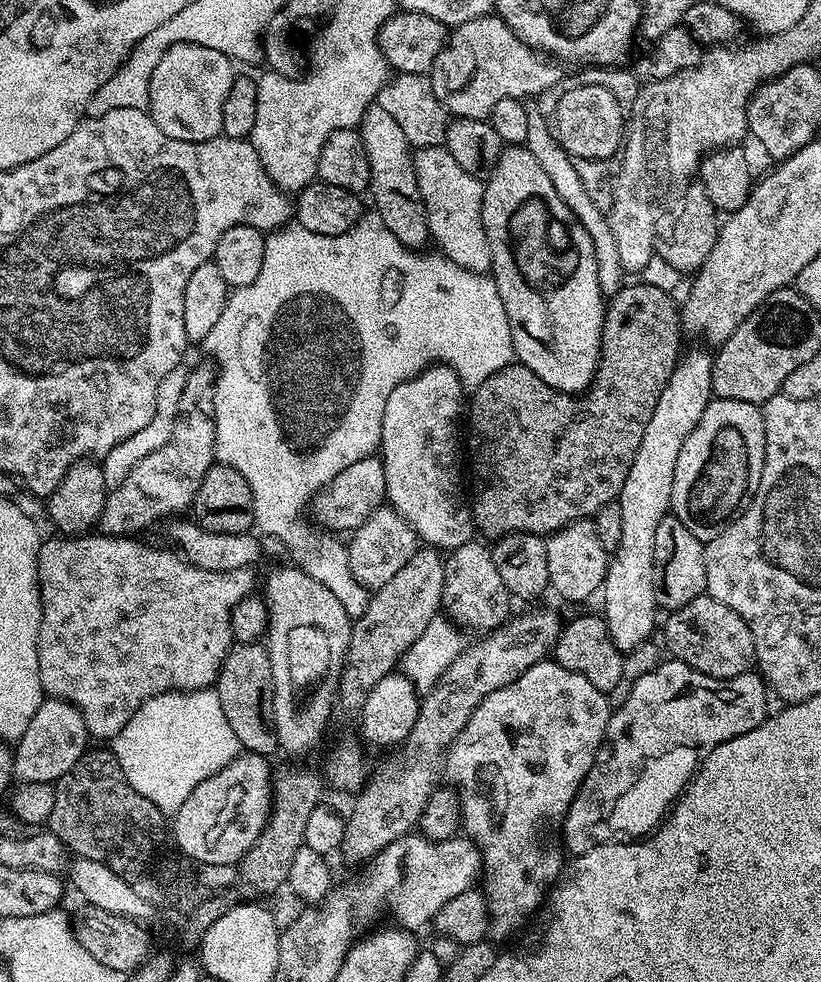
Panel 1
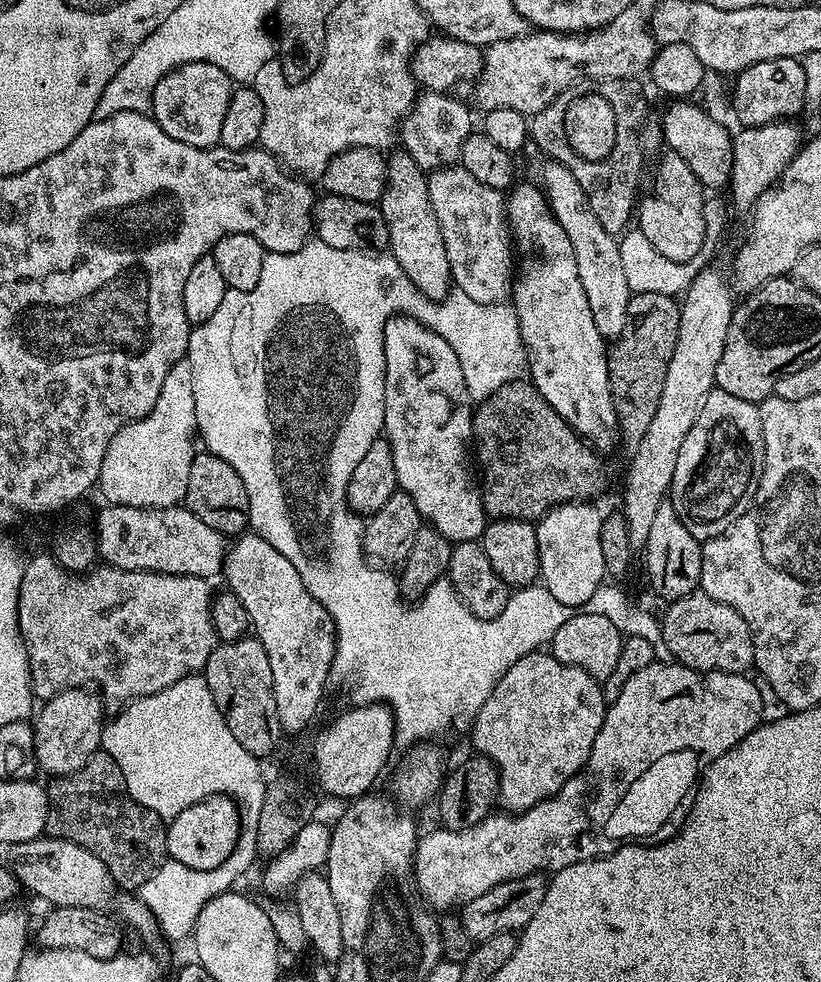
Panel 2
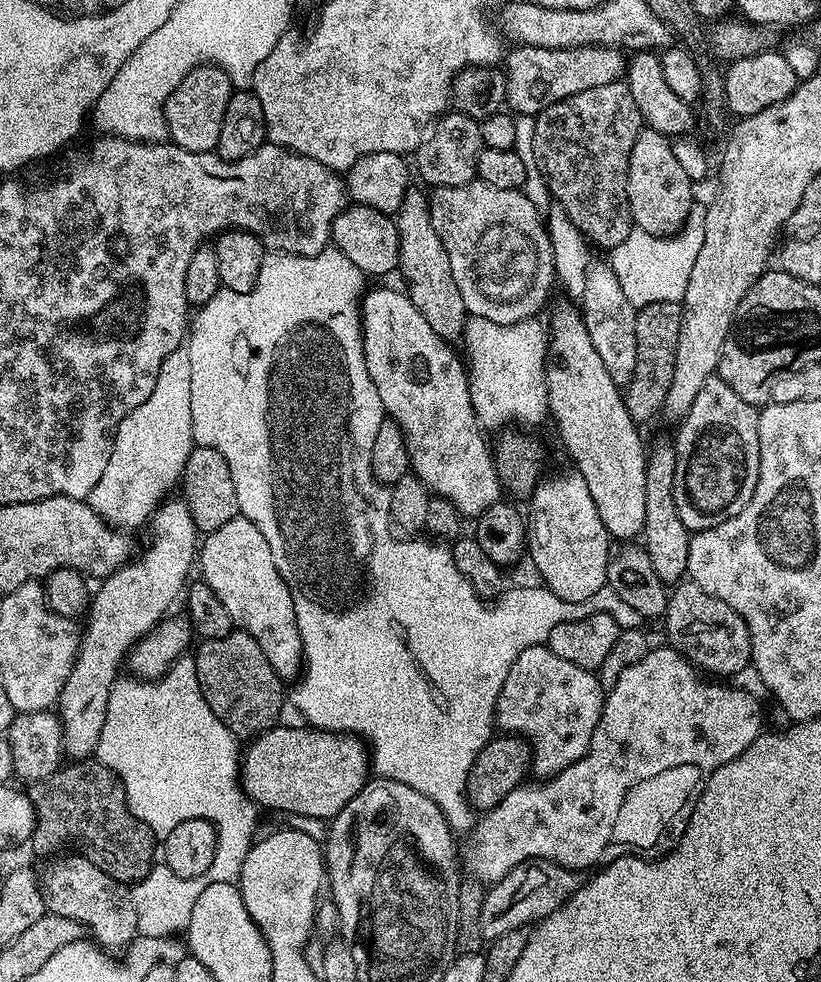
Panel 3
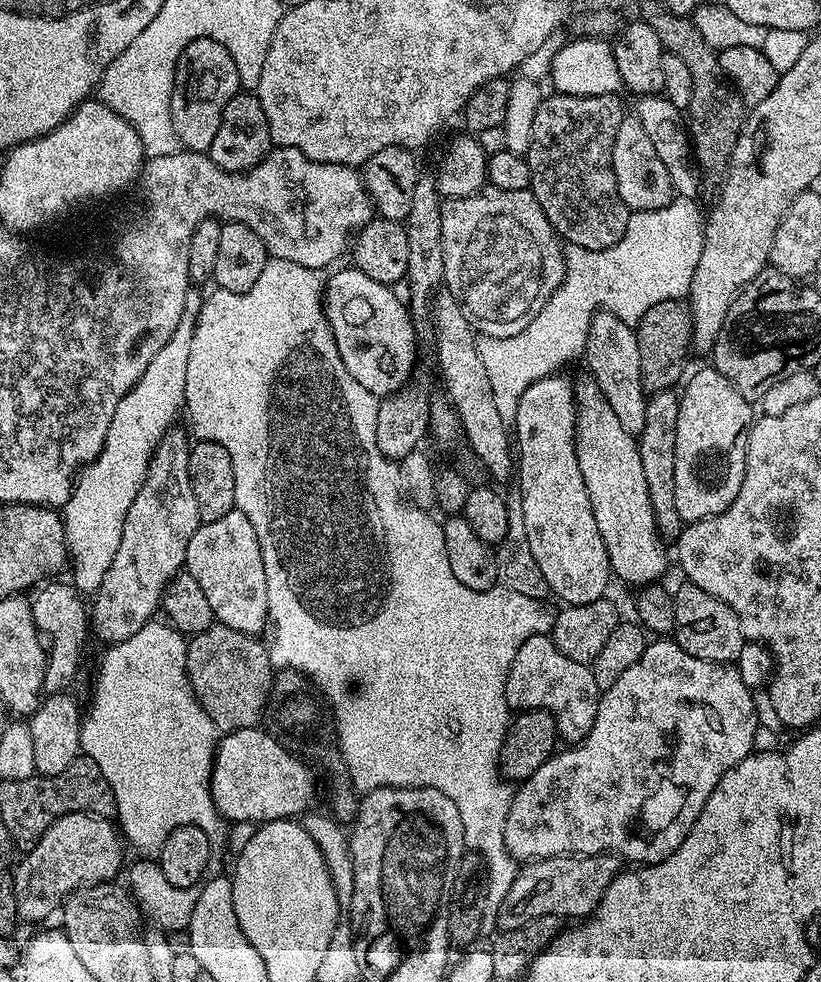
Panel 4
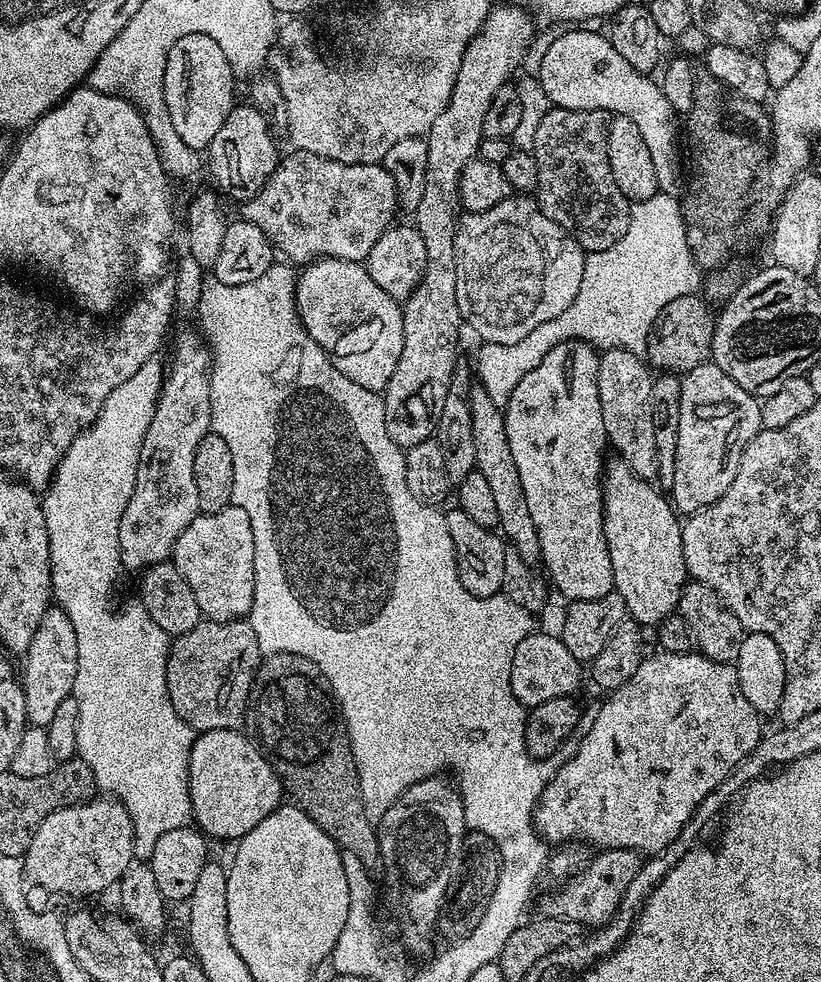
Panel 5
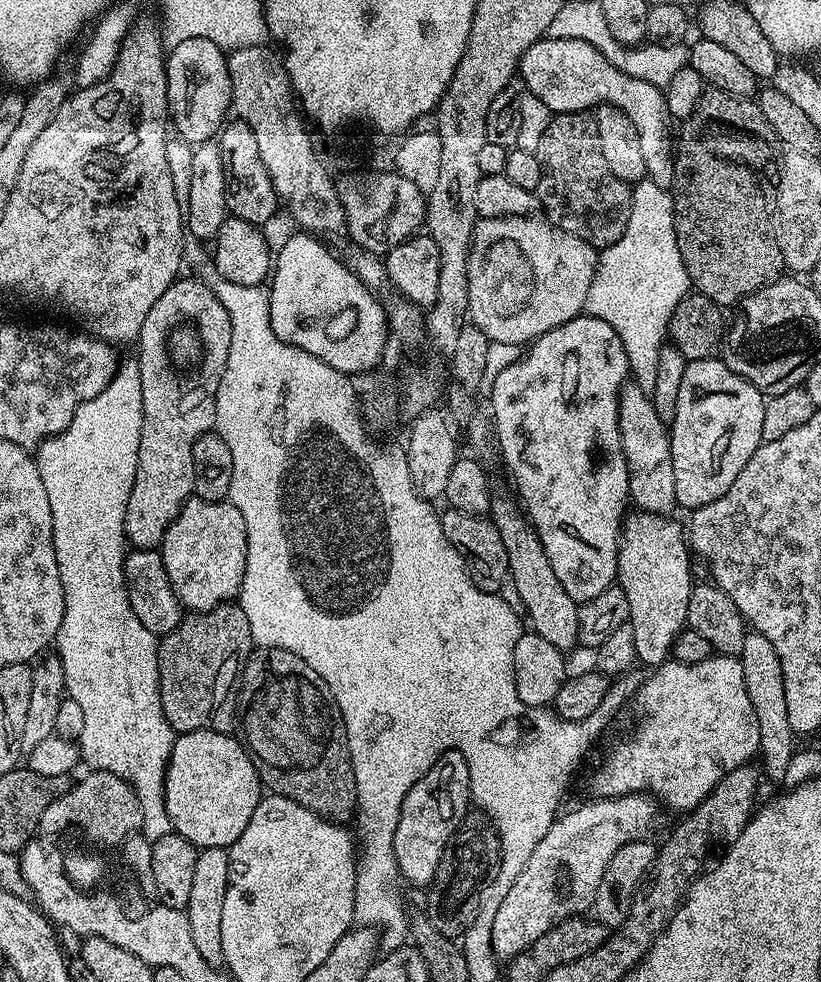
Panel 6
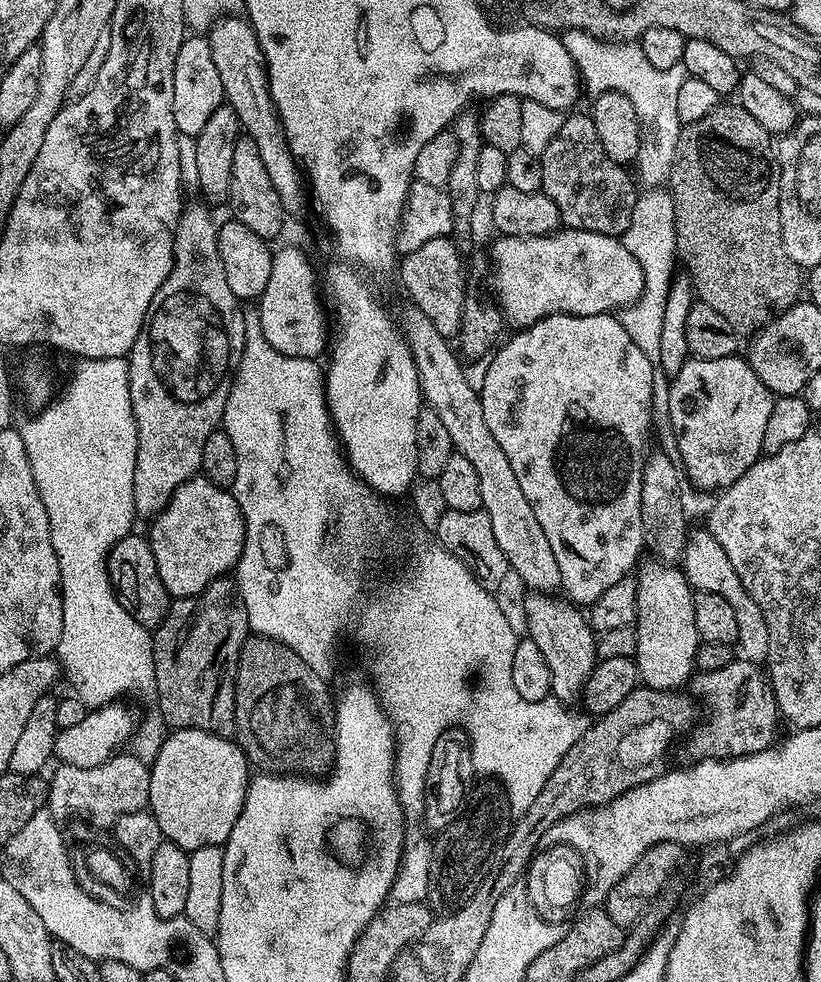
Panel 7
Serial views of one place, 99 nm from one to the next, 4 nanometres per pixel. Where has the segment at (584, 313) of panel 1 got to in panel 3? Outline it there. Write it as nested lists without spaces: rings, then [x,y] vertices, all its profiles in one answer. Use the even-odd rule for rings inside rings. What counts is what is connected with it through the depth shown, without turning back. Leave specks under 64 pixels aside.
[[[575,307],[560,308],[552,316],[544,381],[548,387],[548,412],[556,423],[556,432],[569,458],[576,463],[575,471],[586,482],[590,498],[594,498],[602,526],[606,526],[613,541],[635,541],[643,533],[646,522],[646,444],[640,441],[636,433],[637,421],[633,420],[628,407],[624,405],[621,389],[610,378],[610,374],[606,374],[606,366],[602,358],[598,358],[598,352],[590,342],[590,334],[586,334],[586,326]]]

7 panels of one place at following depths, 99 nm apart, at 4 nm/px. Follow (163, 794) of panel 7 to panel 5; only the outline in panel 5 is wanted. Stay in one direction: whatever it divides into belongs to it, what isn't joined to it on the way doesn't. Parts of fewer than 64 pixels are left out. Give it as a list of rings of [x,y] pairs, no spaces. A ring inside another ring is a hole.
[[[234,728],[210,730],[199,733],[192,741],[188,763],[188,793],[192,803],[192,820],[195,827],[213,841],[216,839],[239,842],[243,836],[250,834],[250,830],[254,830],[254,826],[258,826],[258,822],[262,822],[262,818],[266,818],[275,808],[280,807],[286,796],[280,776],[272,768],[271,759],[265,755],[255,739],[247,740],[244,734]]]

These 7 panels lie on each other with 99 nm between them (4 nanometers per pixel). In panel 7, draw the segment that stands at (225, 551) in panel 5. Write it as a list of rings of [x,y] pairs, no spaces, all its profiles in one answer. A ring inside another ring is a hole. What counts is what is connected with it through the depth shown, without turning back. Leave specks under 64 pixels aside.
[[[202,474],[178,486],[151,524],[146,539],[158,566],[158,578],[172,598],[196,596],[210,582],[227,577],[244,549],[244,519],[236,497]]]

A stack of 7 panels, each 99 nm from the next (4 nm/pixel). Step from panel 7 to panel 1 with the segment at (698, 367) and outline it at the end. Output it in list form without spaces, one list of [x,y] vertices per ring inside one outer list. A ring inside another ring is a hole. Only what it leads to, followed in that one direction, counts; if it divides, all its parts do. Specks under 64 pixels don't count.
[[[713,398],[706,410],[702,410],[702,418],[698,418],[698,426],[690,430],[690,438],[682,442],[682,450],[678,450],[678,466],[674,466],[674,486],[672,487],[671,515],[676,516],[702,542],[718,538],[748,509],[748,504],[758,490],[758,482],[762,478],[764,465],[764,413],[757,405],[750,402],[734,402]]]

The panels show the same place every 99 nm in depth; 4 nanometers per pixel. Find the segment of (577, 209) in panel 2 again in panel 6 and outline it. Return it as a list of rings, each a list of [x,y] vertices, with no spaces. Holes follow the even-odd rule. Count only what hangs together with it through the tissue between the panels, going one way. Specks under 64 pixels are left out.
[[[635,382],[625,383],[618,393],[618,430],[622,438],[622,454],[626,458],[628,467],[628,494],[631,503],[641,512],[653,512],[656,516],[667,517],[671,508],[677,507],[674,494],[674,462],[670,454],[670,432],[665,421],[658,418],[658,414],[652,409],[649,393],[640,389]]]

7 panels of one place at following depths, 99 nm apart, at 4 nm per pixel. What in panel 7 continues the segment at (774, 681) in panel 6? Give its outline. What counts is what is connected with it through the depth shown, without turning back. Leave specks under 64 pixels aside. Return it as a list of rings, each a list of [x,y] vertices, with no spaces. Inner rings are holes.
[[[700,526],[700,529],[689,531],[688,541],[684,547],[684,559],[682,571],[688,583],[696,592],[709,592],[710,594],[722,594],[730,606],[734,606],[734,614],[738,617],[738,638],[734,645],[734,652],[739,659],[751,664],[763,665],[768,658],[770,650],[770,630],[766,630],[766,614],[762,614],[762,606],[750,598],[746,586],[742,586],[742,578],[731,564],[726,550],[718,543],[718,538],[708,531],[707,527]]]

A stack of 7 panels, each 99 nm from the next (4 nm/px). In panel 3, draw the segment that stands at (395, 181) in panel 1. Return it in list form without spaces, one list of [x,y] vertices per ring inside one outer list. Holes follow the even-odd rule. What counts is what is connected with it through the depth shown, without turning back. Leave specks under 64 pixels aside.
[[[412,186],[409,187],[402,206],[394,214],[400,239],[398,272],[399,275],[404,275],[404,280],[408,283],[406,294],[414,302],[418,314],[422,314],[426,322],[430,322],[430,330],[452,342],[455,341],[455,336],[456,339],[463,337],[468,311],[462,302],[458,282],[454,282],[454,274],[450,274],[450,257],[442,246],[442,238],[438,238],[438,230],[434,230],[429,203],[429,197],[423,196],[416,186]]]

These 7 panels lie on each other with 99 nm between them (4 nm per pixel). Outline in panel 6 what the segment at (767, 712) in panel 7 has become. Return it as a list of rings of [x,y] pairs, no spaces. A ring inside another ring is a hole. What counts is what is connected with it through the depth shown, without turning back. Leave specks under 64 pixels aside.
[[[714,654],[710,658],[706,658],[706,662],[694,662],[693,664],[683,664],[669,658],[653,672],[656,672],[653,676],[647,677],[645,675],[643,677],[642,683],[636,689],[634,695],[634,703],[636,702],[636,725],[605,754],[604,761],[597,766],[596,773],[592,776],[591,795],[596,798],[603,798],[605,796],[629,796],[638,792],[655,798],[663,807],[665,804],[666,807],[680,812],[679,814],[687,814],[692,809],[697,808],[712,793],[716,783],[726,774],[730,774],[730,770],[749,763],[759,753],[760,735],[758,734],[758,718],[754,715],[754,706],[750,703],[750,694],[746,692],[746,678],[742,674],[742,662],[737,657]]]

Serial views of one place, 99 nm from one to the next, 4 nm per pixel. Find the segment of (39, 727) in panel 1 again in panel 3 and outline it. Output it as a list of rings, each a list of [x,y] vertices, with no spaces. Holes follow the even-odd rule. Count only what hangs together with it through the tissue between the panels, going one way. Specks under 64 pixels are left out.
[[[165,499],[151,513],[152,537],[144,553],[103,577],[99,581],[100,589],[91,593],[86,609],[88,625],[85,628],[83,625],[80,648],[58,701],[62,752],[73,761],[95,753],[102,722],[106,722],[106,702],[110,702],[110,690],[121,675],[126,655],[149,628],[156,627],[171,613],[168,611],[172,603],[179,596],[181,599],[189,583],[188,571],[191,568],[193,571],[198,556],[198,529],[183,499],[172,499]]]

